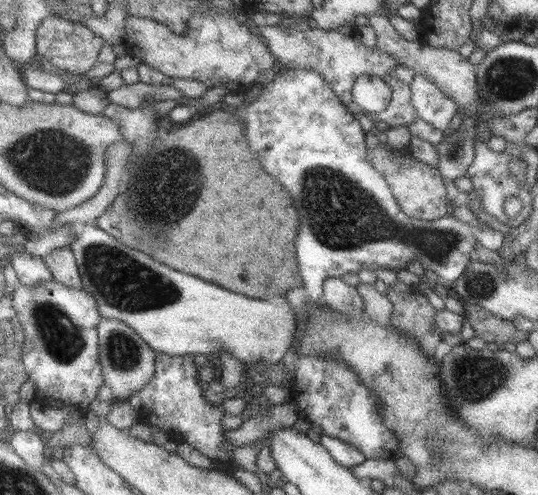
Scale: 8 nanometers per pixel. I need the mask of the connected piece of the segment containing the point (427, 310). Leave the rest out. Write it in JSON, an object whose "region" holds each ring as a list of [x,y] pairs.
{"region":[[[400,281],[388,287],[386,294],[394,304],[392,325],[403,334],[416,338],[433,358],[444,332],[437,326],[438,311],[431,306],[427,294],[417,285]]]}

